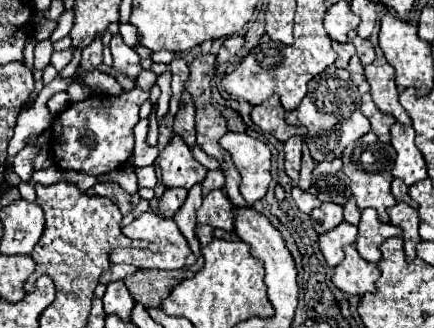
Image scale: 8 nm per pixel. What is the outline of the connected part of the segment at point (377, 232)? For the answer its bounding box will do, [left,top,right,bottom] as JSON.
[355,209,401,263]

